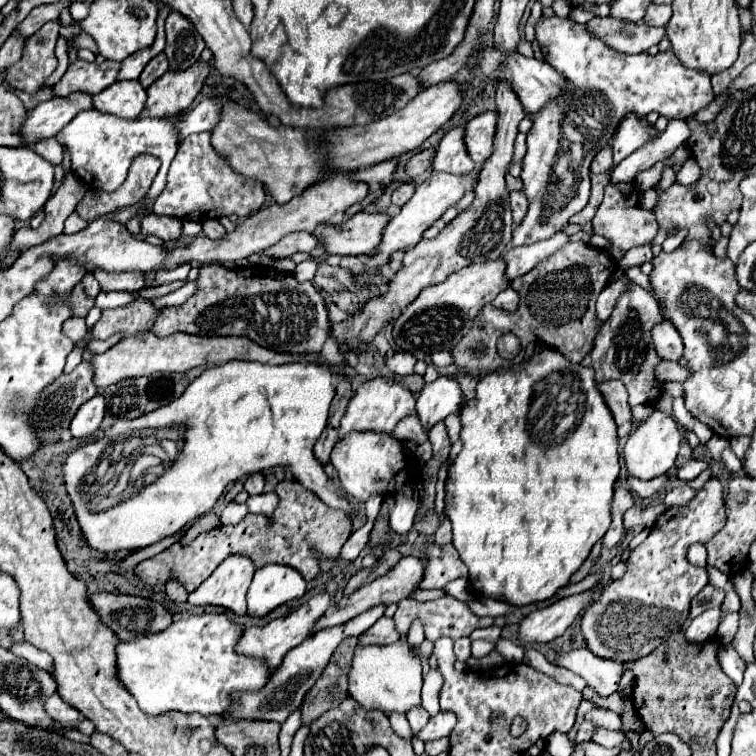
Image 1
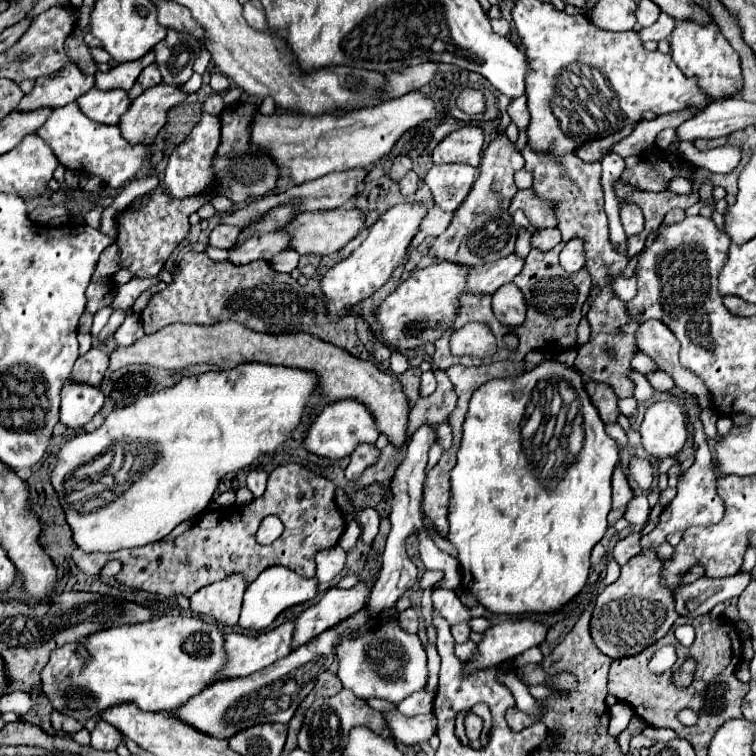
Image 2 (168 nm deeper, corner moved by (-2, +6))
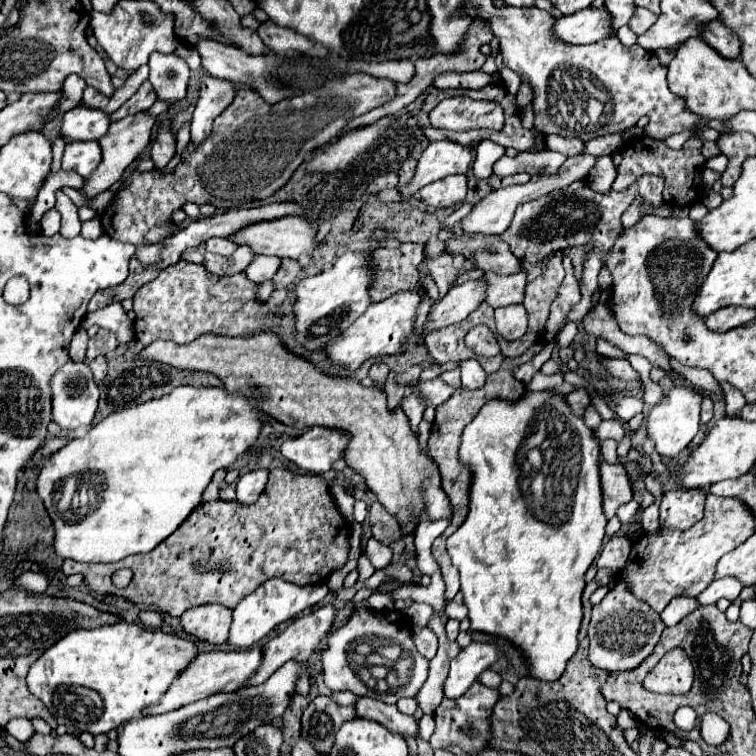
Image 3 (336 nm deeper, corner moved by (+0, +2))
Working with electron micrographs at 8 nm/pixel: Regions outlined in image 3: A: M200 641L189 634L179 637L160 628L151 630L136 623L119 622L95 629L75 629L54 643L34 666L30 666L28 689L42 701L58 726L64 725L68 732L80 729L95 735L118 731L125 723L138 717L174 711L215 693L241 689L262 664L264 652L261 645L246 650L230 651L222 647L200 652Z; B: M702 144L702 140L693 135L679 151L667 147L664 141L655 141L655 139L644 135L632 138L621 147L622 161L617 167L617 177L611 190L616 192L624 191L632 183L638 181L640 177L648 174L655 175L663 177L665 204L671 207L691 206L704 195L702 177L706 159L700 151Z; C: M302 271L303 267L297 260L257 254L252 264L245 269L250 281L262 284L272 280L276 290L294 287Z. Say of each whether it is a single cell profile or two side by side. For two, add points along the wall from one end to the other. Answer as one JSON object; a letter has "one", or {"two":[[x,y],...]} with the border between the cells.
{"A":{"two":[[201,652],[176,678],[160,699],[155,704],[151,704],[142,713],[143,715]]},"B":"one","C":{"two":[[282,258],[277,269],[272,279]]}}

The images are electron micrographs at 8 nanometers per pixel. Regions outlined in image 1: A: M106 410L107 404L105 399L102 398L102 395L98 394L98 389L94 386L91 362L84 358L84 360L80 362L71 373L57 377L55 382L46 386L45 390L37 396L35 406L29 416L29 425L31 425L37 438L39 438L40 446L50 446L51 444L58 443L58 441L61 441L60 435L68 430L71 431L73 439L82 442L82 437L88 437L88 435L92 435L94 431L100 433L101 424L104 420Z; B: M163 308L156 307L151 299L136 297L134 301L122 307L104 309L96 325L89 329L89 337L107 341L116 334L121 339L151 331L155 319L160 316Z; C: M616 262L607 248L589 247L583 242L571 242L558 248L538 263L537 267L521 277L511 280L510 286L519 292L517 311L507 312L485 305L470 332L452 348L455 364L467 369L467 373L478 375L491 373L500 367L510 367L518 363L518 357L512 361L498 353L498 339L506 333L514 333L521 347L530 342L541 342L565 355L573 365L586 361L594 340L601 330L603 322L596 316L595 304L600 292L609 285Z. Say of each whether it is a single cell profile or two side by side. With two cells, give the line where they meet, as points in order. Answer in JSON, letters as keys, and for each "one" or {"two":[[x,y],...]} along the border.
{"A":{"two":[[97,392],[86,400],[74,413],[69,422],[69,430]]},"B":"one","C":"one"}

